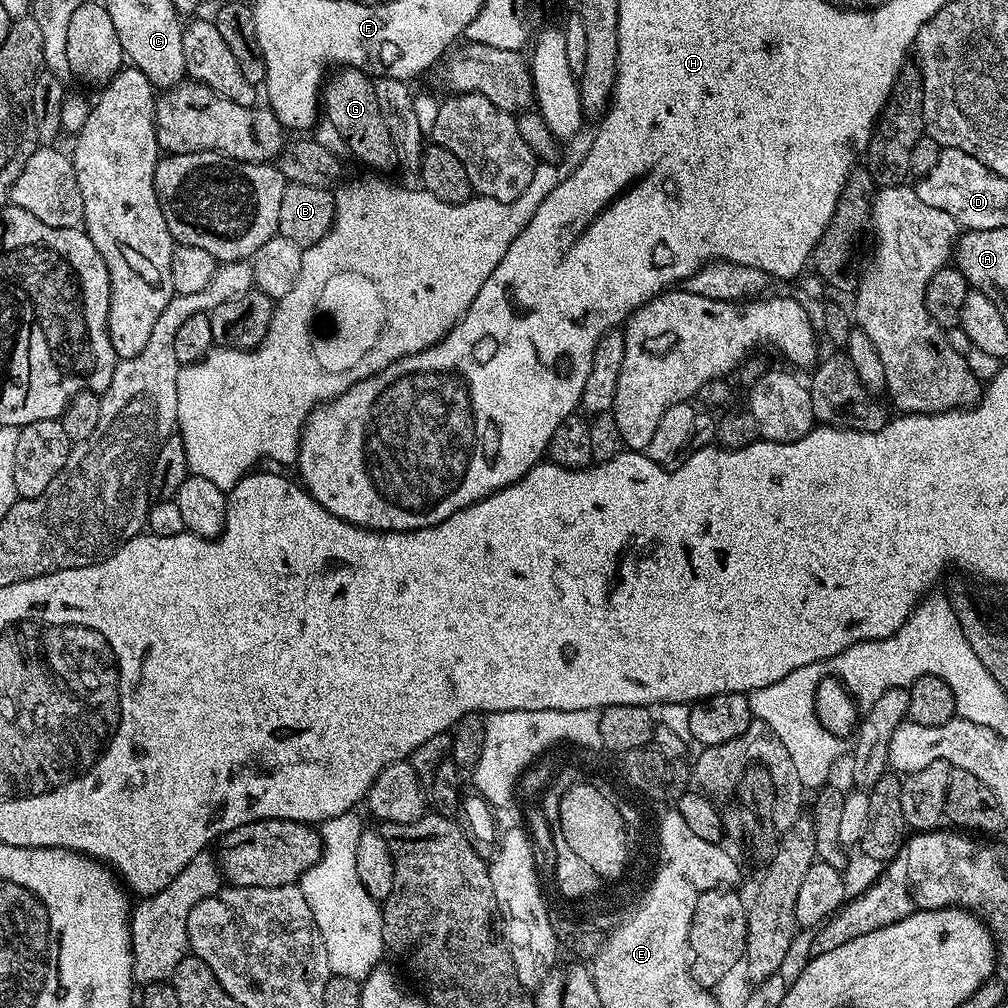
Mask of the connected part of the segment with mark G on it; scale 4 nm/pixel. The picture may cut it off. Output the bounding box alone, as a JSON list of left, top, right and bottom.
[322,67,397,168]

